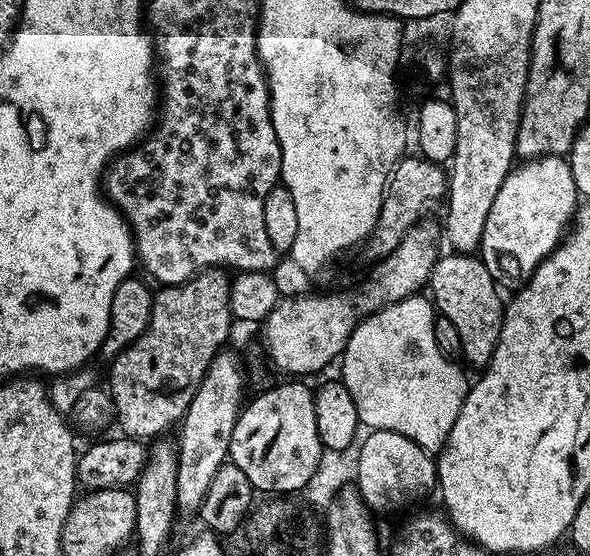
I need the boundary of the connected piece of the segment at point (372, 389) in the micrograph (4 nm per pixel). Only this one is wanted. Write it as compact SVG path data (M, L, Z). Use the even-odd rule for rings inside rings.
M418 293L401 301L387 305L382 311L368 315L353 328L343 354L340 382L351 393L355 401L357 418L366 428L391 430L410 438L416 445L430 453L440 452L441 446L451 433L451 425L455 425L455 417L459 417L459 409L463 409L465 394L470 384L465 383L465 375L456 367L454 360L445 355L435 345L435 308L424 294Z

